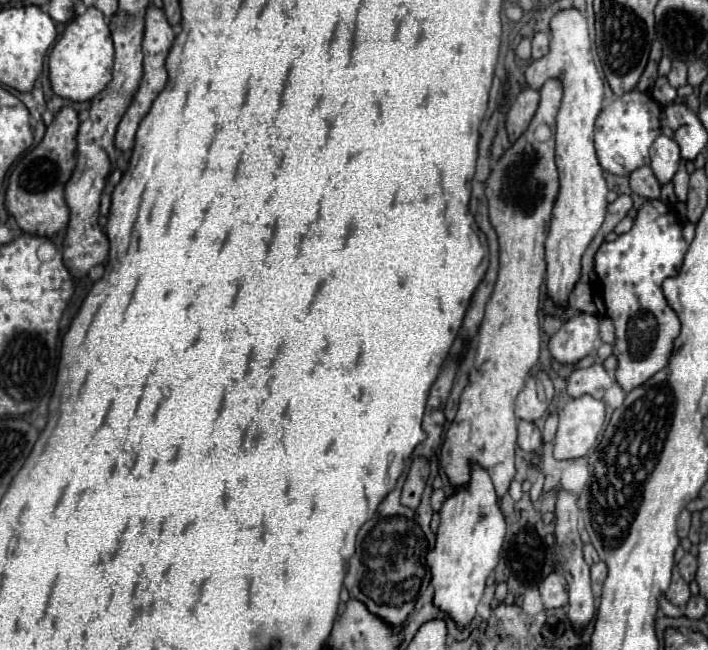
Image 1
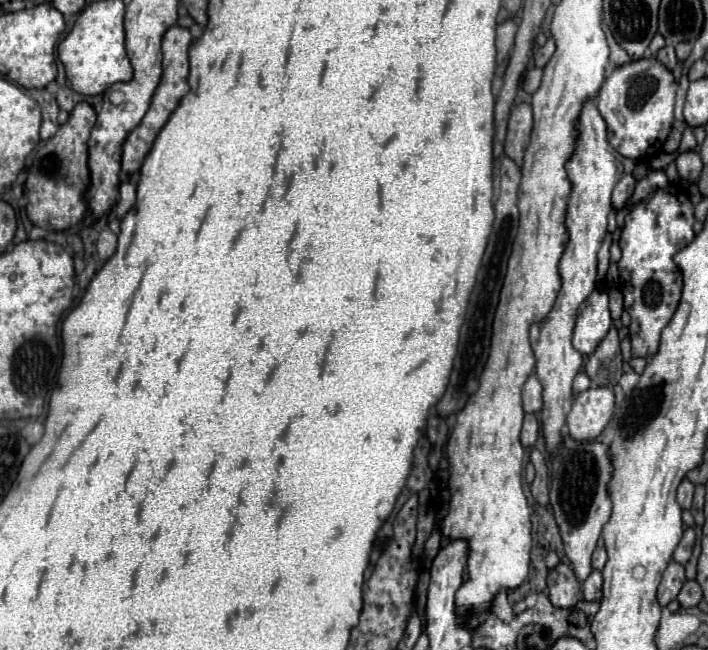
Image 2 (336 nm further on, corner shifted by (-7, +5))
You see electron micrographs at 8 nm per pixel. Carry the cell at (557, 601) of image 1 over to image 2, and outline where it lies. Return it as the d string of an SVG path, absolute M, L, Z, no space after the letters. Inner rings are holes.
M560 563L548 573L548 595L554 607L574 607L578 603L580 581L576 579L572 567Z

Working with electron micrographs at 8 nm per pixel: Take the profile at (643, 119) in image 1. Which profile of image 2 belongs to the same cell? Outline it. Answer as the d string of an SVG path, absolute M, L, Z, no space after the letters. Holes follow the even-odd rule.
M656 57L614 67L596 97L596 107L608 127L608 143L628 159L656 155L674 125L676 91L678 83L674 81L674 75Z

